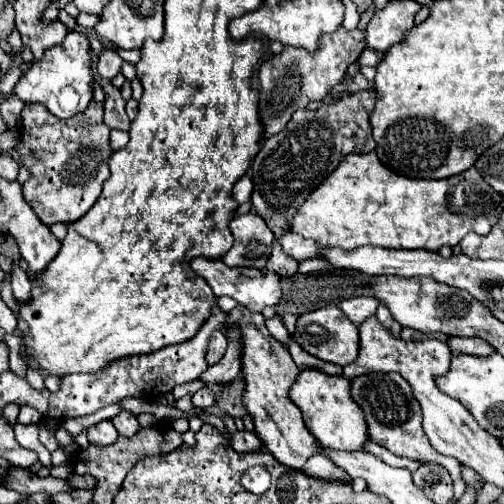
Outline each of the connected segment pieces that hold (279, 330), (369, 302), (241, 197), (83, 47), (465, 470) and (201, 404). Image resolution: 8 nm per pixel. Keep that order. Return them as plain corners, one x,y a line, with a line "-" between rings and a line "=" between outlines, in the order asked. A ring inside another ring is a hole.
274,315
272,319
268,319
268,321
266,321
266,327
270,329
272,337
274,337
274,339
278,339
282,345
286,345
286,343
288,343
290,333
288,333
288,329
284,327
284,323
282,323
282,317
280,317
280,315
=
352,297
352,299
346,299
340,303
340,309
344,311
344,315
354,323
354,325
360,325
364,323
370,315
376,313
376,307
378,307
378,299
376,297
=
242,177
236,185
234,185
234,199
238,203
244,203
244,201
250,201
250,195
252,195
252,181
250,177
=
70,31
62,45
52,47
44,53
40,61
36,61
28,73
24,73
14,89
14,93
24,103
42,103
60,119
70,119
76,113
82,113
94,97
94,73
92,73
92,57
88,37
76,31
=
460,465
460,467
462,467
462,479
464,479
466,487
472,487
476,493
480,493
480,489
484,487
484,479
472,467
464,467
464,465
=
202,387
192,395
192,405
198,409
208,409
210,405
214,405
214,391
210,387

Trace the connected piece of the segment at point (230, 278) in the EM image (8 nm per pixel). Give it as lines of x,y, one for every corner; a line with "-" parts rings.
196,257
192,259
192,269
208,281
212,291
222,297
234,297
240,305
248,307
250,311
262,311
266,305
280,305
284,301
282,297
282,287
280,287
280,275
274,271
260,271
260,269
250,269
250,267
226,267
222,261
212,261
206,257

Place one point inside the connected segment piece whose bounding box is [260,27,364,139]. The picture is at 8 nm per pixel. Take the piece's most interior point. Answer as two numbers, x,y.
291,80

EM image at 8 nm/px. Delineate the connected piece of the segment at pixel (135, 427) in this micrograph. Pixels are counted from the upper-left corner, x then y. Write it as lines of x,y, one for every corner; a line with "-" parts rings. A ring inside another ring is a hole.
122,411
120,415
116,415
112,419
112,423
122,437
134,437
140,431
140,423
138,423
136,415
132,415
130,411

